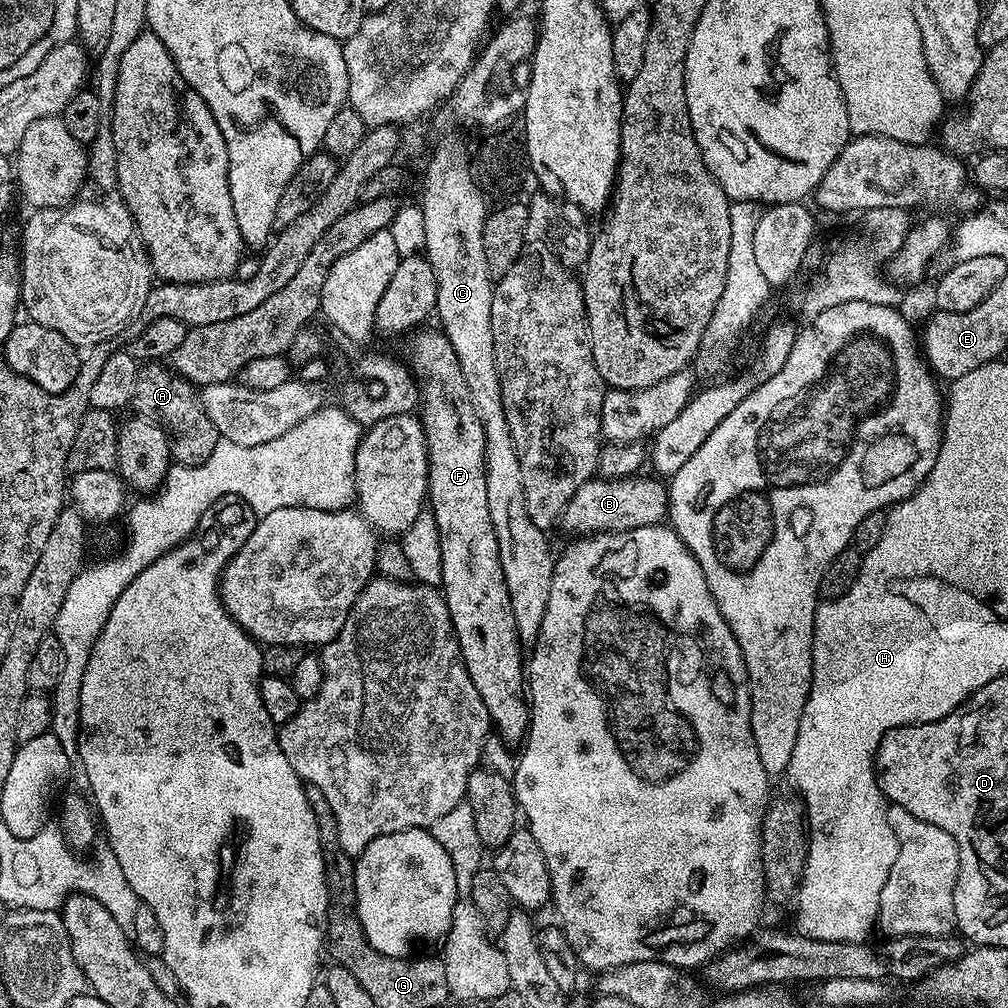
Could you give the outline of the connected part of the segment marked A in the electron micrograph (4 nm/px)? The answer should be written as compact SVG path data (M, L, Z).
M148 362L141 367L134 382L131 411L137 417L154 422L168 436L172 460L186 466L198 466L210 458L214 446L222 439L219 430L210 422L200 401L197 385L191 384L164 362Z

